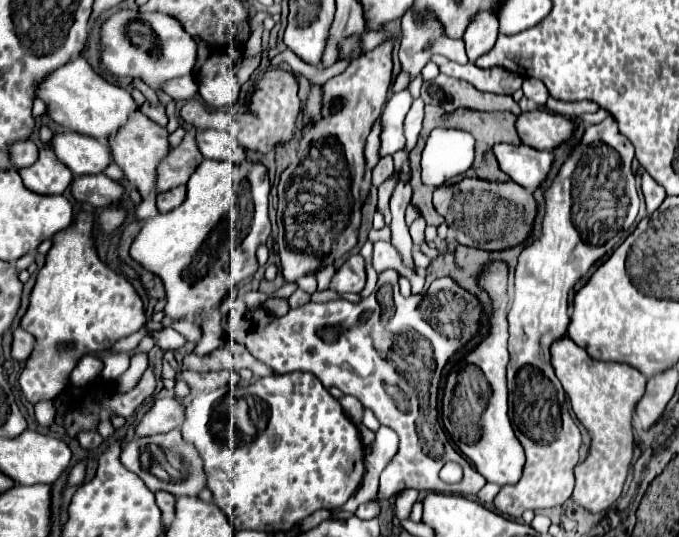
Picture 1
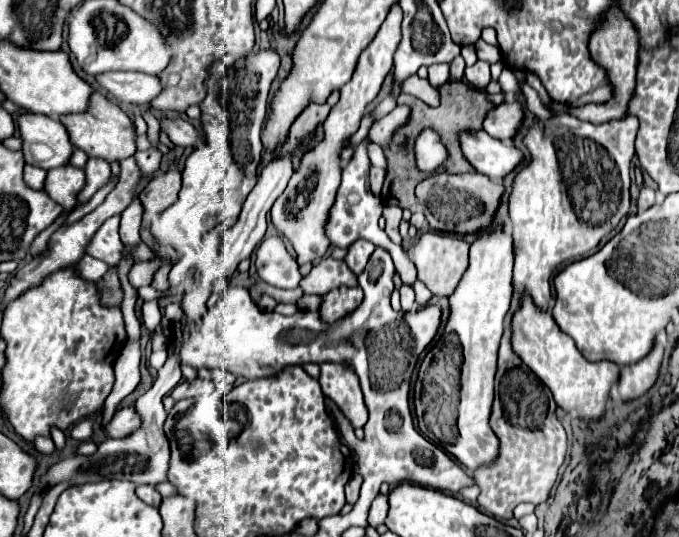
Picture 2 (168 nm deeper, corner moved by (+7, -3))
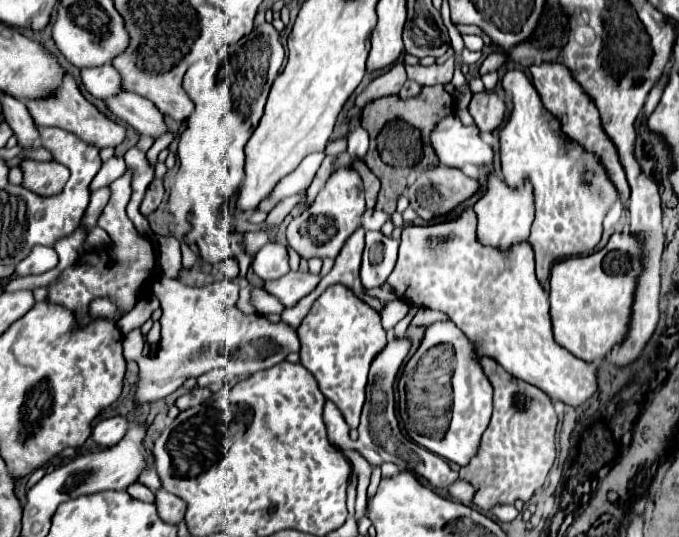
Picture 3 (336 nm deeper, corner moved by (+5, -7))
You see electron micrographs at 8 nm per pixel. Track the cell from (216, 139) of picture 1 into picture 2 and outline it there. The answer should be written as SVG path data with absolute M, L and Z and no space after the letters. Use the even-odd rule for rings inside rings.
M178 116L174 118L160 118L160 128L162 132L166 132L166 136L176 144L176 146L196 146L200 142L198 132L194 130L194 126L188 120L182 120Z

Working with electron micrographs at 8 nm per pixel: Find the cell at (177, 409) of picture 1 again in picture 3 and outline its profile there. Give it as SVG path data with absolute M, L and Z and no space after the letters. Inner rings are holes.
M114 416L114 418L106 418L102 422L96 424L96 428L92 430L92 438L100 444L100 446L116 446L124 434L128 432L130 422L122 416Z

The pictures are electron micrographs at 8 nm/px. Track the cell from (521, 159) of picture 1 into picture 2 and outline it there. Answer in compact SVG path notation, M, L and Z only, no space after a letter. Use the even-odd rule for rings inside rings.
M464 130L458 132L458 138L460 150L470 166L500 184L502 178L524 160L524 154L518 148L492 138L484 130Z

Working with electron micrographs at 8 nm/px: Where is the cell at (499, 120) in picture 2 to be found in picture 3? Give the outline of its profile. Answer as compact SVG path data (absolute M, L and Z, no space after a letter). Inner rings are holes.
M480 92L470 102L470 114L480 132L496 132L506 122L506 104L494 92Z

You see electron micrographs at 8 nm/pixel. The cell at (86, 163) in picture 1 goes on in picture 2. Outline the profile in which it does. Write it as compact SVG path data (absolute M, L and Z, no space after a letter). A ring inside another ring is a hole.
M20 112L16 116L16 126L22 138L22 154L26 164L40 166L44 170L68 164L74 146L58 120L44 114Z

